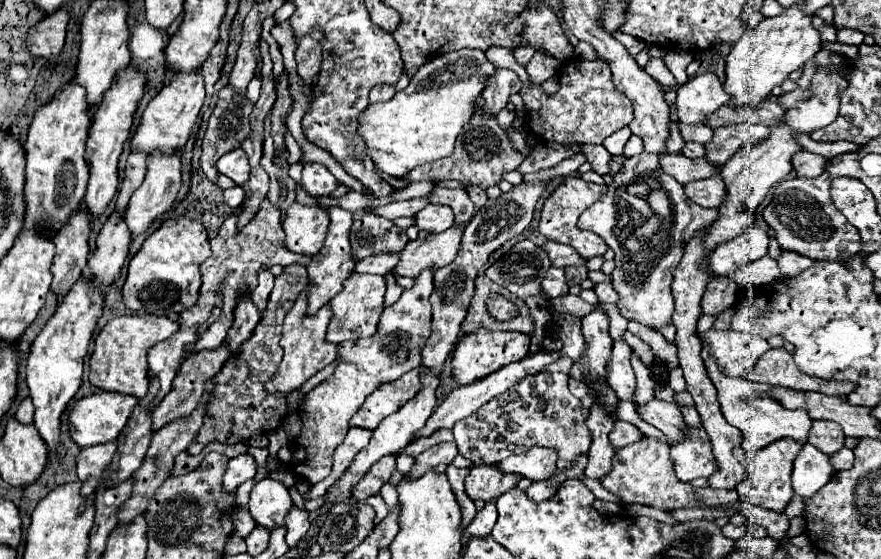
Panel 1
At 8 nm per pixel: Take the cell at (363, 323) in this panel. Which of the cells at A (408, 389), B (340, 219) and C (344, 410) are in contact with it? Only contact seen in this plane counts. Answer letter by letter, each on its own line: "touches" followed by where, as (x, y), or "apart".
A: apart
B: touches (342, 287)
C: touches (368, 336)

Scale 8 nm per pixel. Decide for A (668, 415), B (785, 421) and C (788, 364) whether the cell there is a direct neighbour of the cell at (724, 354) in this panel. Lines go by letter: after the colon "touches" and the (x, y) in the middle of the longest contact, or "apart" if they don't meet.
A: apart
B: touches (717, 365)
C: touches (757, 361)

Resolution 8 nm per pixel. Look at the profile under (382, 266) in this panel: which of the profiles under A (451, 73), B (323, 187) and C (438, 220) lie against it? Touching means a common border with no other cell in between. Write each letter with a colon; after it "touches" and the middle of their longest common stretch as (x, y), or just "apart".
A: apart
B: apart
C: apart

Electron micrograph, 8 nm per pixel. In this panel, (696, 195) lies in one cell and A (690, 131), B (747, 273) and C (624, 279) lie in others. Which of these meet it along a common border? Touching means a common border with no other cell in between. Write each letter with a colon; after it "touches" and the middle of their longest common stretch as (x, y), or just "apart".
A: apart
B: apart
C: touches (696, 202)

